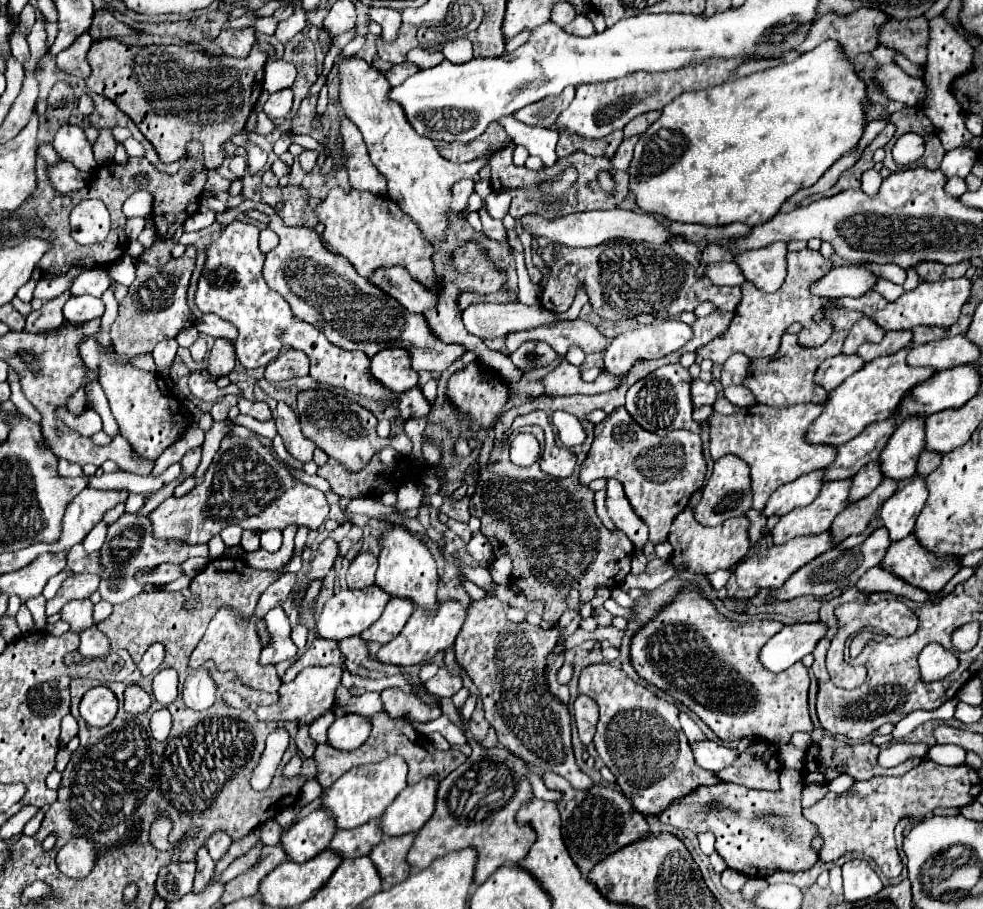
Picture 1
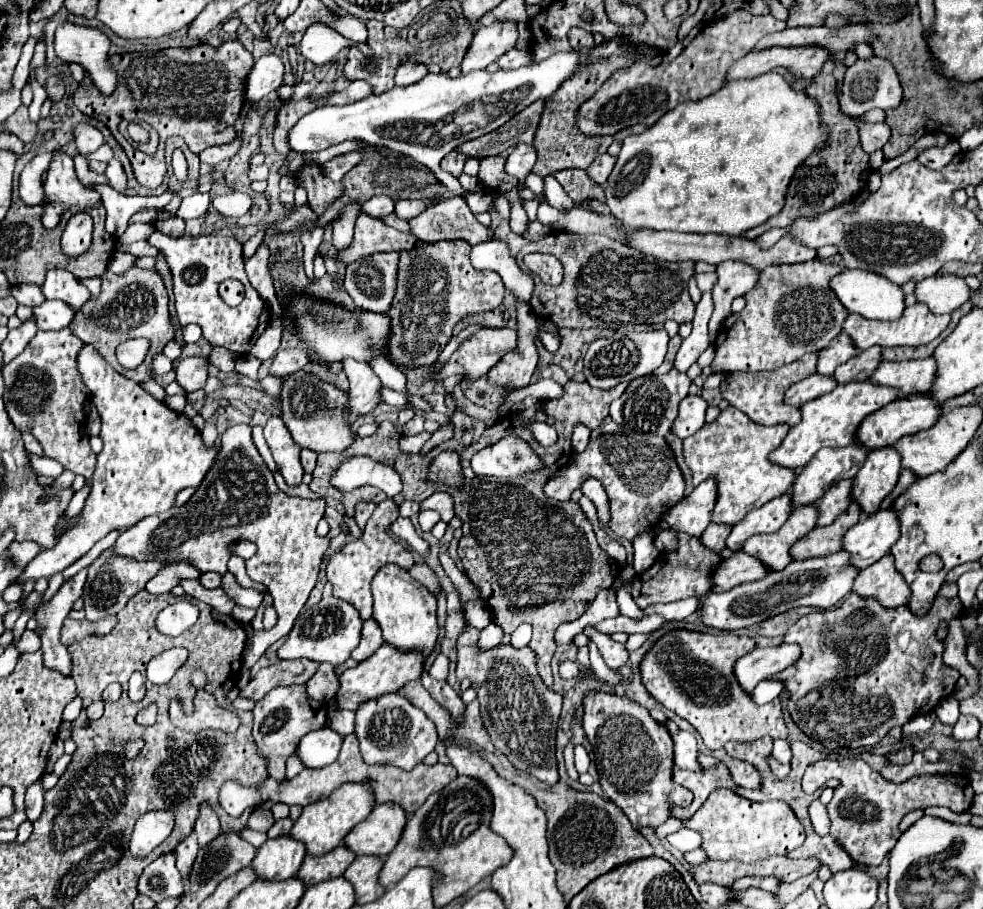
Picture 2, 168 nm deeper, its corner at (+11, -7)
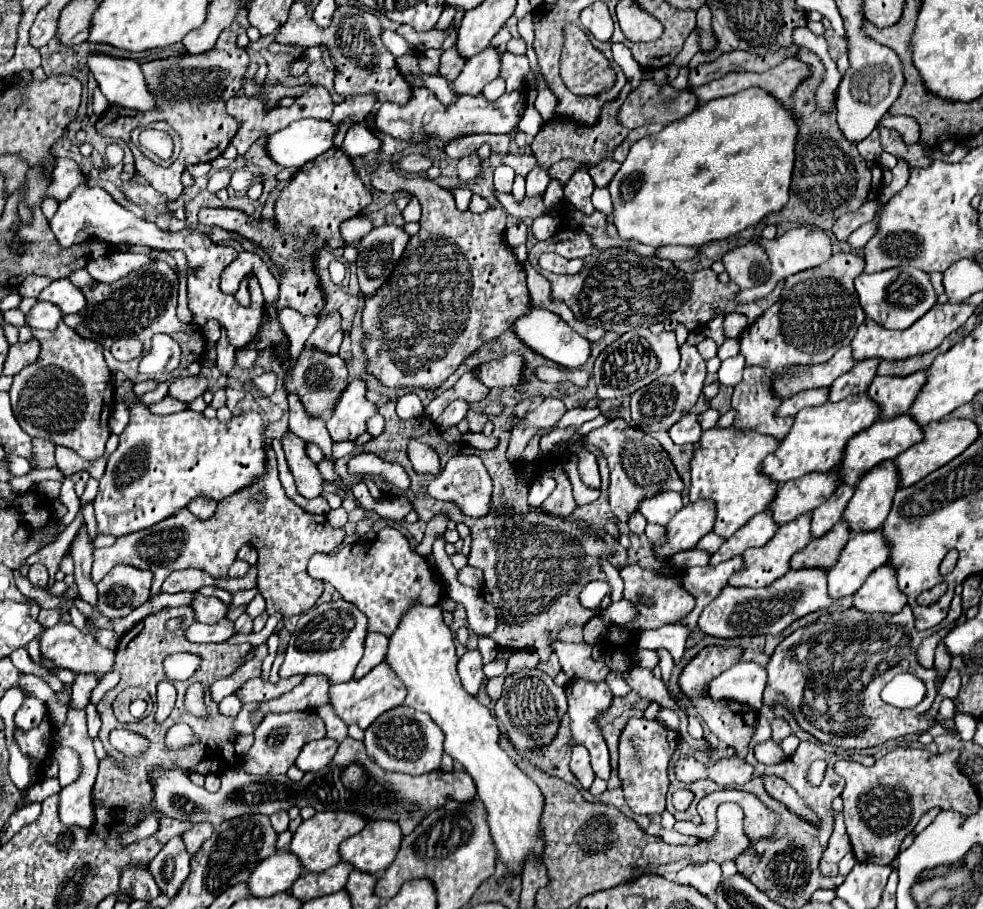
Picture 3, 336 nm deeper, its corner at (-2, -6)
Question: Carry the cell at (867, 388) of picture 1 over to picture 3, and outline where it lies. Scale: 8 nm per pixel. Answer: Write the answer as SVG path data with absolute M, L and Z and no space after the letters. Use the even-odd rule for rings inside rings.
M851 395L837 403L827 401L825 405L819 405L819 407L801 409L801 413L795 415L791 433L779 443L773 457L769 455L761 461L761 473L775 483L783 483L783 481L799 479L807 473L829 471L841 461L847 441L859 431L871 427L877 415L879 415L879 409L867 395Z

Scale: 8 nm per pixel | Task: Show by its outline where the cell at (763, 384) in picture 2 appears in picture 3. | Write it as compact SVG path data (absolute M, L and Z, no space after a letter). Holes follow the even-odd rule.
M745 367L743 379L735 385L735 391L733 391L733 397L731 397L731 407L735 411L733 427L735 429L751 429L751 431L757 431L757 433L763 433L763 435L771 435L777 441L781 441L783 437L787 437L787 433L789 433L791 425L793 425L793 419L791 417L779 419L779 417L773 415L775 409L779 407L779 403L781 403L781 399L777 399L775 393L771 391L769 377L763 373L763 369Z

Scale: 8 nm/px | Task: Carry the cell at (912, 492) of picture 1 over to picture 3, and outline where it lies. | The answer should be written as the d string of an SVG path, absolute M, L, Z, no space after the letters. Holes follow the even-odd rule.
M881 529L853 535L827 573L829 597L841 599L853 595L865 583L867 575L887 563L887 559L889 547Z

